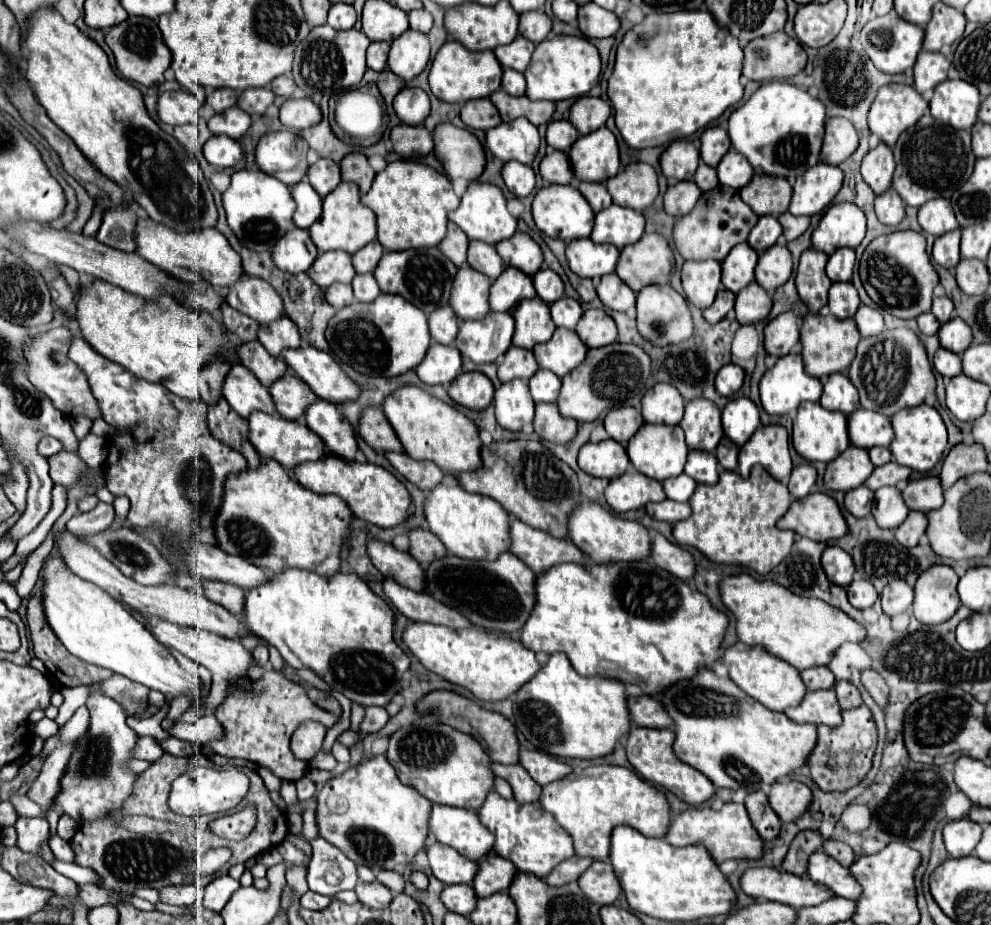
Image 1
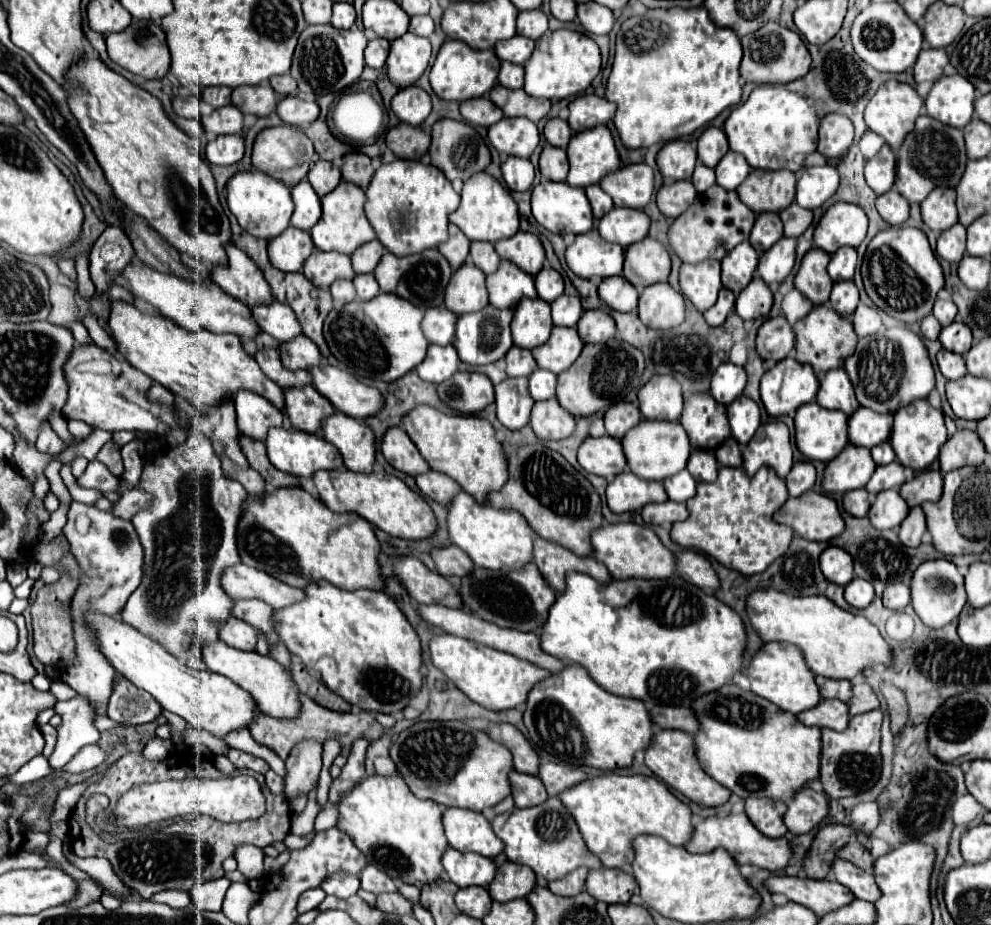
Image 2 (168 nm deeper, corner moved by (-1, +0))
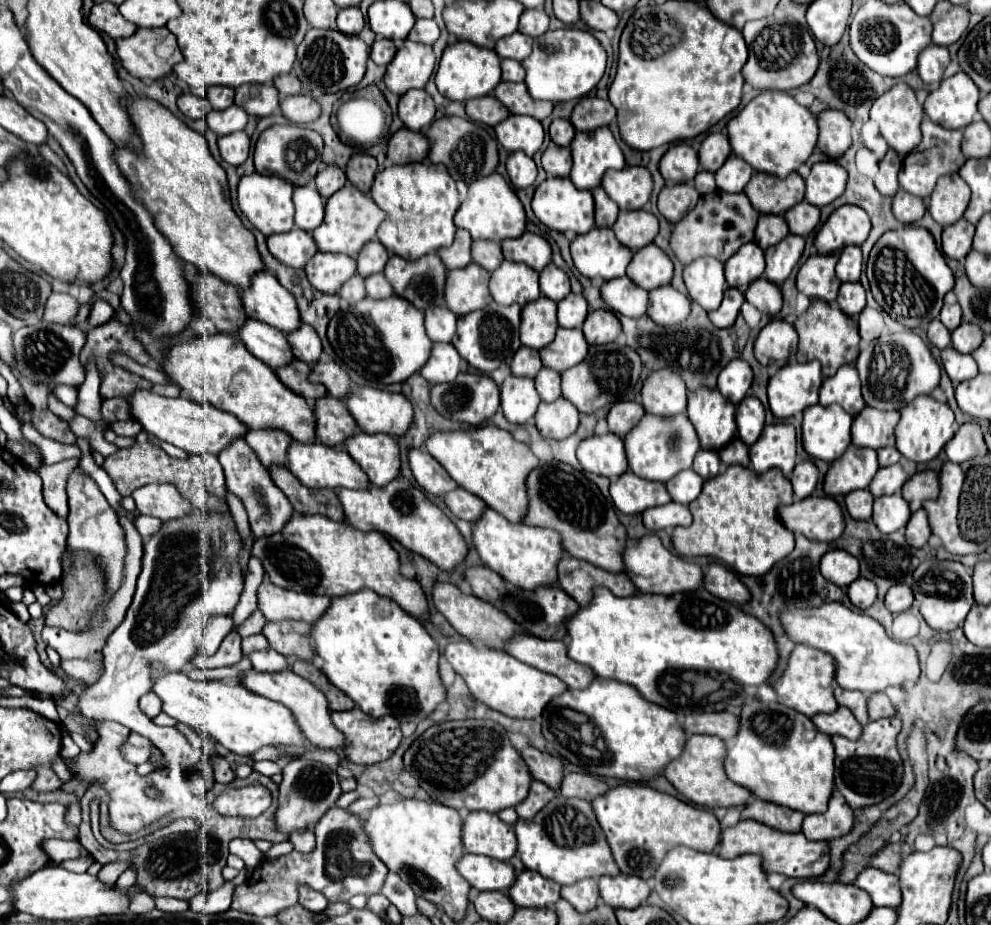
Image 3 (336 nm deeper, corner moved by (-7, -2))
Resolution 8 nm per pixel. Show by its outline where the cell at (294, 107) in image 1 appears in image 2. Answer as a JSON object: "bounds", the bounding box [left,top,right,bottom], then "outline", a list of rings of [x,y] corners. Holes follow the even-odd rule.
{"bounds":[277,95,319,127],"outline":[[[287,95],[277,103],[277,115],[287,125],[305,127],[305,125],[311,125],[319,117],[319,105],[305,101],[301,97]]]}

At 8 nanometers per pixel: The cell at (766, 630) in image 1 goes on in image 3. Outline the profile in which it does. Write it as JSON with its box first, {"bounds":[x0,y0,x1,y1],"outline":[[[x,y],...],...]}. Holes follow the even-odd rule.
{"bounds":[779,603,919,695],"outline":[[[843,603],[785,609],[779,613],[779,621],[791,641],[821,649],[835,659],[835,681],[843,689],[871,695],[889,685],[901,685],[903,681],[919,679],[917,651],[911,645],[889,639],[879,621],[865,613],[853,613]]]}

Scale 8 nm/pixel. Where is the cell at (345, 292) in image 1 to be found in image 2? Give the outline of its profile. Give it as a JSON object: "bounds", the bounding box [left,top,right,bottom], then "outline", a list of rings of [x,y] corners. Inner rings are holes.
{"bounds":[329,279,355,305],"outline":[[[345,279],[335,281],[335,283],[329,287],[329,291],[331,291],[333,299],[335,299],[337,303],[341,303],[341,305],[345,305],[345,303],[349,303],[349,301],[355,299],[353,283],[351,283],[351,281],[345,281]]]}

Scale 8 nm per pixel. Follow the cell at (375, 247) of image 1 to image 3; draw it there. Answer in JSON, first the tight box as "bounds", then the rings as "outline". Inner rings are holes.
{"bounds":[357,241,389,277],"outline":[[[369,241],[361,253],[357,255],[357,273],[361,277],[373,275],[373,273],[381,273],[385,263],[389,259],[387,249],[379,243],[379,241]]]}

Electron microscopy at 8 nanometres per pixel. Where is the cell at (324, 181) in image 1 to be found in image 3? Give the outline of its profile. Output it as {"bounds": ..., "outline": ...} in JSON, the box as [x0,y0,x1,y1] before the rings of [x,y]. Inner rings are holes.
{"bounds":[315,165,347,199],"outline":[[[327,165],[323,167],[323,171],[319,171],[315,181],[317,181],[317,191],[321,193],[321,197],[327,199],[347,183],[347,177],[345,177],[345,171],[341,171],[337,165]]]}

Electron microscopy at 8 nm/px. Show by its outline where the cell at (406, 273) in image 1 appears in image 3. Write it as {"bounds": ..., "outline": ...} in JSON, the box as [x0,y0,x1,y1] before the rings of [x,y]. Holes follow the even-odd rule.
{"bounds":[383,253,445,309],"outline":[[[429,253],[413,263],[391,255],[383,273],[399,297],[421,309],[421,305],[429,307],[441,303],[445,271],[441,257],[437,253]]]}

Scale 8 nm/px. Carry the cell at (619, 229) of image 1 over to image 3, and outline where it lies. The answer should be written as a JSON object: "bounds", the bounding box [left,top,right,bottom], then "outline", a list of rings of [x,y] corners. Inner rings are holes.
{"bounds":[613,211,659,251],"outline":[[[621,211],[617,221],[613,223],[613,231],[617,239],[629,247],[631,251],[637,251],[651,243],[659,231],[657,217],[647,211]]]}

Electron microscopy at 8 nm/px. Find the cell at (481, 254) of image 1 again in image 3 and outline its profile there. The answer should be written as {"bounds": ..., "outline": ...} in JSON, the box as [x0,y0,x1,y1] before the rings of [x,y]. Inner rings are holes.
{"bounds":[471,241,503,273],"outline":[[[473,241],[471,255],[473,255],[473,261],[479,263],[489,273],[495,271],[503,263],[501,245],[495,241]]]}

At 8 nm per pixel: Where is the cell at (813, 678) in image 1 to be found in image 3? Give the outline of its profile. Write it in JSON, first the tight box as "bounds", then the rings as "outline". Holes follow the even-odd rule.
{"bounds":[833,685,869,725],"outline":[[[833,685],[833,689],[835,689],[837,703],[843,707],[849,707],[851,713],[857,717],[857,721],[861,725],[865,725],[869,721],[869,717],[867,717],[867,695],[859,693],[859,691],[845,691],[839,685]]]}

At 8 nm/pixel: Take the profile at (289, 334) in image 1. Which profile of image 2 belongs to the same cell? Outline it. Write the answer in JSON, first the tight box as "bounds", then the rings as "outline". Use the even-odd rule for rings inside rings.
{"bounds":[279,335,321,371],"outline":[[[299,335],[297,339],[293,339],[285,345],[279,345],[279,351],[281,351],[283,365],[291,371],[311,369],[321,363],[321,353],[319,353],[317,345],[313,345],[313,341],[309,341],[309,337],[305,337],[305,335]]]}

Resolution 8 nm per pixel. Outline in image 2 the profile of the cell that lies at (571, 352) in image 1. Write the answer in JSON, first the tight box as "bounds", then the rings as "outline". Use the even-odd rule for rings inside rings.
{"bounds":[533,327,583,375],"outline":[[[553,327],[549,341],[535,347],[533,357],[541,369],[559,375],[579,357],[581,349],[583,349],[583,341],[579,339],[577,329]]]}

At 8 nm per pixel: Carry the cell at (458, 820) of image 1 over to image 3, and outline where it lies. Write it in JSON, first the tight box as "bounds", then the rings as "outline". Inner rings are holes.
{"bounds":[463,811,515,861],"outline":[[[473,811],[463,819],[463,847],[467,853],[509,861],[515,851],[515,833],[495,813]]]}

